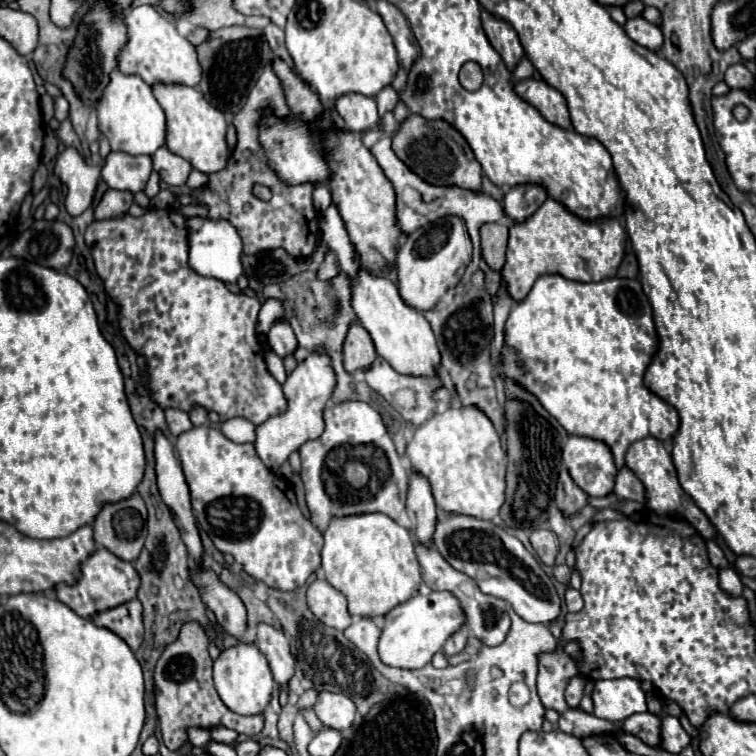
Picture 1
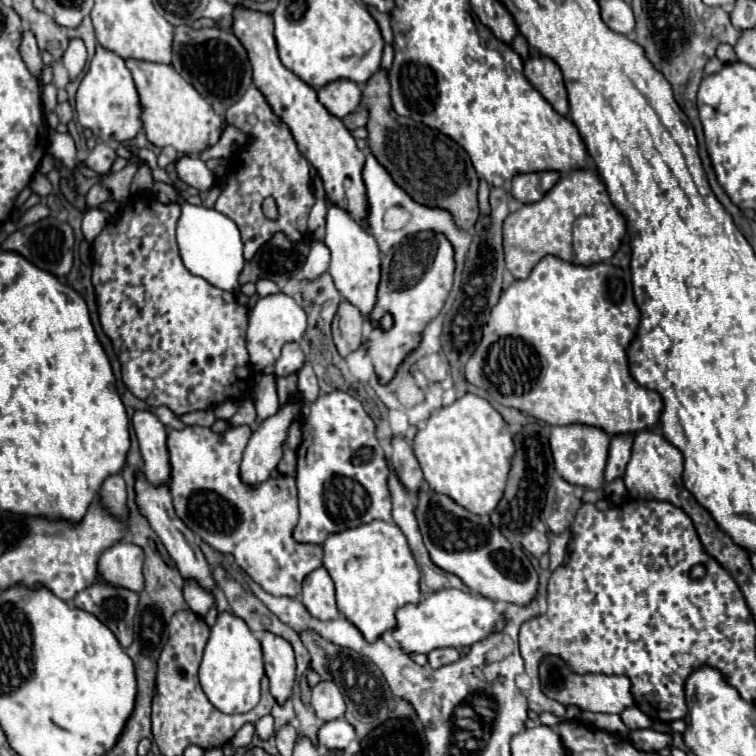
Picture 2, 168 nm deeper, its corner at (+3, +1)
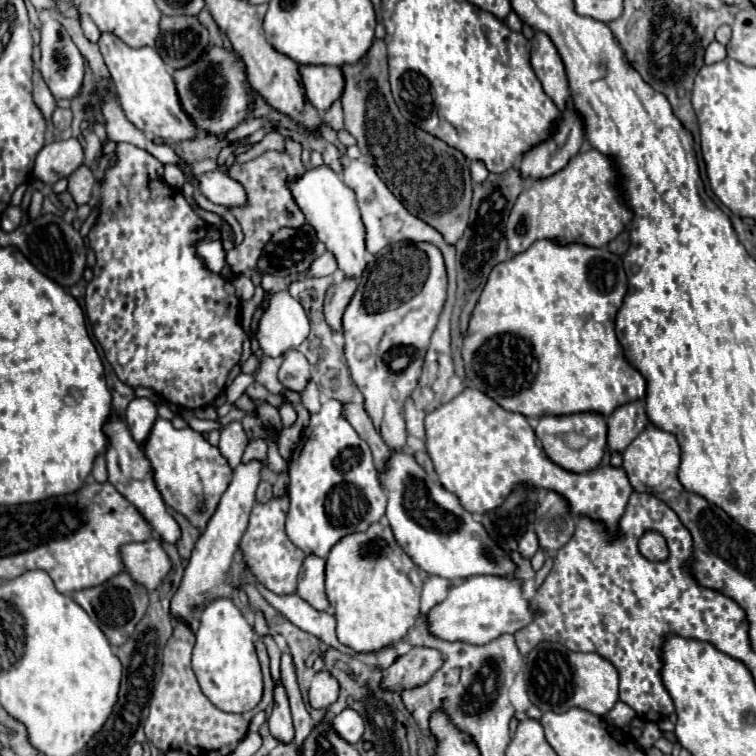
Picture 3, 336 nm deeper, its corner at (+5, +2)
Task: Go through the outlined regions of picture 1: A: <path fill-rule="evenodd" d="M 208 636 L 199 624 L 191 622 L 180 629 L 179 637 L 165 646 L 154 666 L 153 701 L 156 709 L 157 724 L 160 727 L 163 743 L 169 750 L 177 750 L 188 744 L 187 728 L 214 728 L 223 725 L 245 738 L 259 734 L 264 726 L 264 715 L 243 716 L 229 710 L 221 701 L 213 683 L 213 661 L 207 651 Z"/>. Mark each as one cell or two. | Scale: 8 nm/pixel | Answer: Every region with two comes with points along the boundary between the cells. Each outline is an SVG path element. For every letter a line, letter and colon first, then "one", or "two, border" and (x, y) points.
A: one

